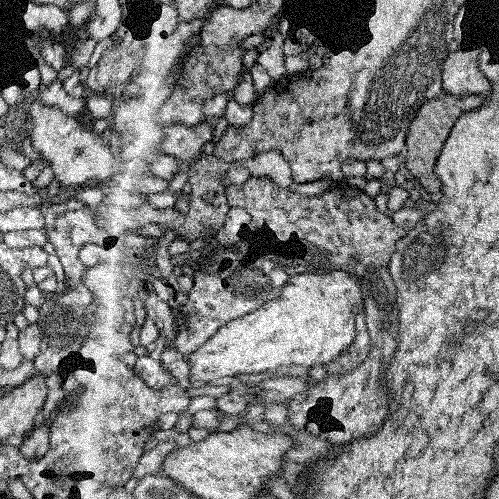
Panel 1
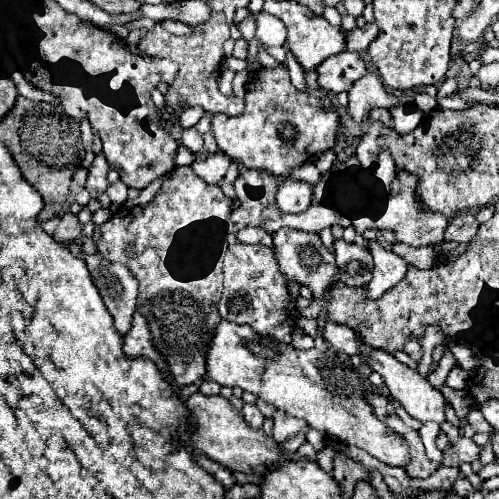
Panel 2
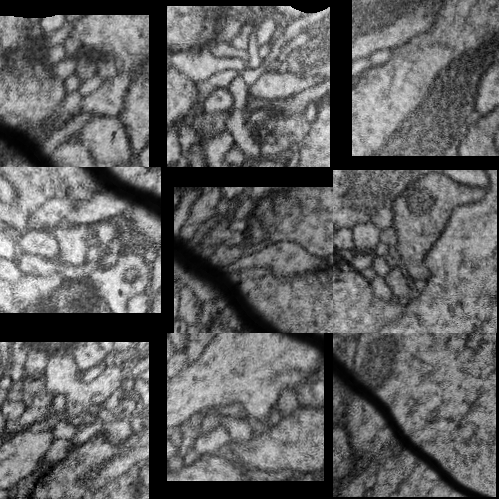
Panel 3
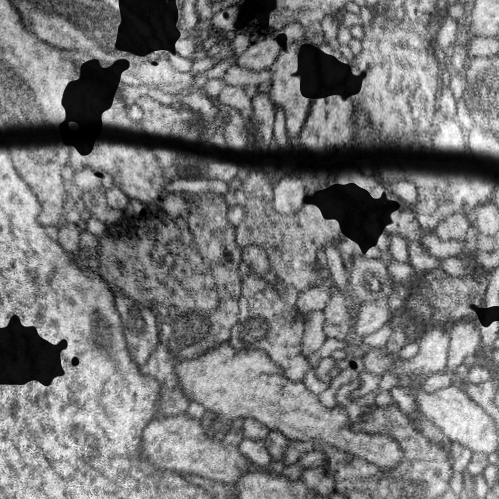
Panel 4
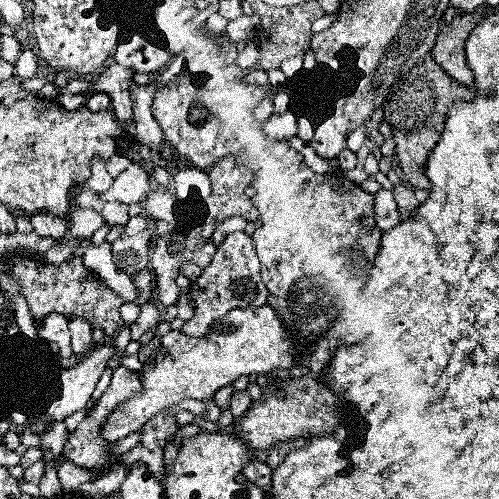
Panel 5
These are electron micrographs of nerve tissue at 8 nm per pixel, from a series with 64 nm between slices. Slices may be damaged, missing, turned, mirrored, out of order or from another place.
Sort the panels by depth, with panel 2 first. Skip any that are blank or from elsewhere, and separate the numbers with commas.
2, 5, 4, 3, 1

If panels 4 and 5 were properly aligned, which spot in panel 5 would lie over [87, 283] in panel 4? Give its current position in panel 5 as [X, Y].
[399, 243]

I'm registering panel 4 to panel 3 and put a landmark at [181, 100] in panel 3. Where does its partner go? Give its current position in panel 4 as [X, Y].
[275, 90]

